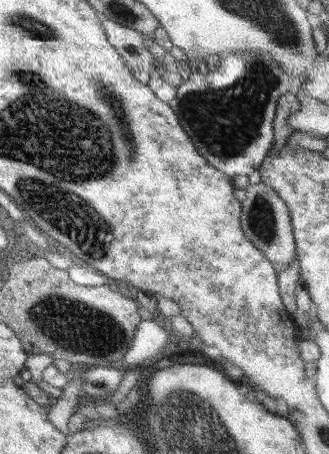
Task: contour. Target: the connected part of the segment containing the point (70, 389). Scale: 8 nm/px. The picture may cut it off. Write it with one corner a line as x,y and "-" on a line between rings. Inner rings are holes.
82,379
68,385
61,398
54,401
54,404
49,408
49,420
67,437
72,435
69,431
69,419
78,409
77,401
82,396
81,389
83,389

